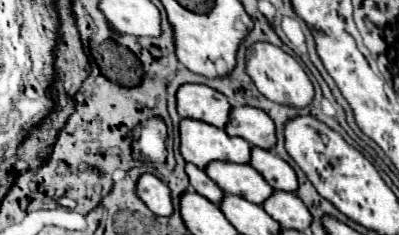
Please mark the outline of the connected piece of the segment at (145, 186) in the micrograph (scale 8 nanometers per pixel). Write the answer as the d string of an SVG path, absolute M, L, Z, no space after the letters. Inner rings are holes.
M142 174L136 182L136 194L138 198L154 212L160 216L172 214L172 200L170 200L170 190L168 186L158 180L154 174Z

